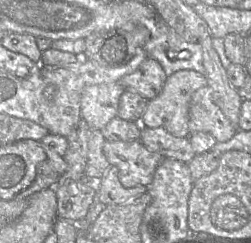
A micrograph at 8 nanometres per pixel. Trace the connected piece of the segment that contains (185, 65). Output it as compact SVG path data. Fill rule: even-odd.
M158 18L151 27L151 36L143 49L149 58L162 66L167 76L180 70L194 70L205 76L200 45L185 41ZM181 51L188 51L191 56L188 59L175 59Z

